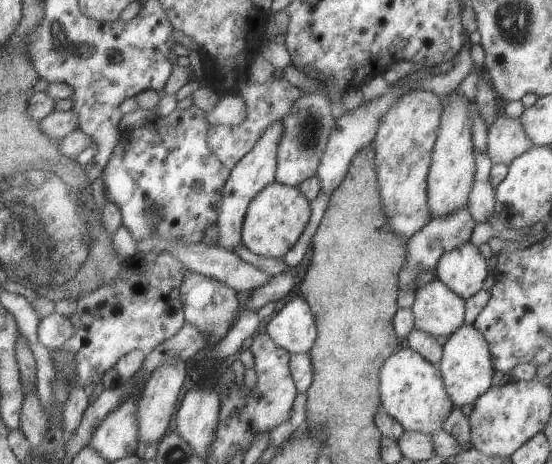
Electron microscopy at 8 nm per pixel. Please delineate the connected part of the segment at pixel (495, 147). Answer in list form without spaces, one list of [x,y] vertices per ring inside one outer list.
[[[499,114],[486,130],[486,153],[492,163],[508,165],[515,157],[535,146],[527,138],[520,118]]]

